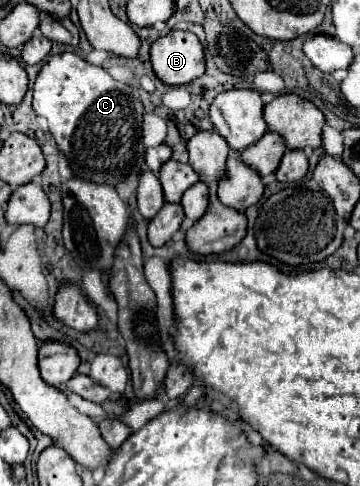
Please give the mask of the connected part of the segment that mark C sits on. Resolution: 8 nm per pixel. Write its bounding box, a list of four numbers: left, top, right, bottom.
[33,52,145,184]

